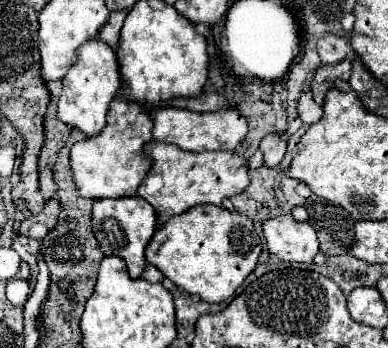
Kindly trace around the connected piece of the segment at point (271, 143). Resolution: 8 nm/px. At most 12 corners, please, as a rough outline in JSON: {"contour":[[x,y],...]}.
{"contour":[[263,137],[259,149],[267,167],[279,165],[287,137]]}

